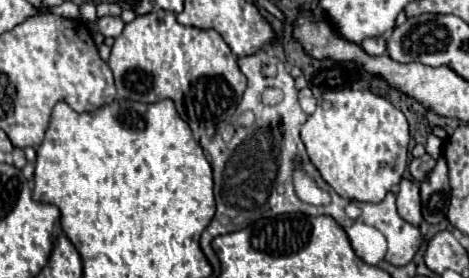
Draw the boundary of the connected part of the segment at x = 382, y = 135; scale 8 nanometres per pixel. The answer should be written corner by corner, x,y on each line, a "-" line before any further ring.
337,90
325,92
317,100
315,112
301,128
301,140
307,148
311,162
317,166
325,182
343,198
359,202
381,202
389,190
393,190
405,168
407,168
407,146
409,146
409,124
399,108
389,100
369,90

